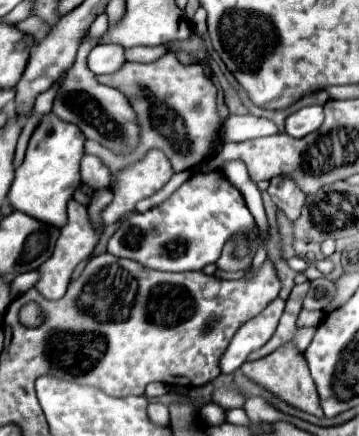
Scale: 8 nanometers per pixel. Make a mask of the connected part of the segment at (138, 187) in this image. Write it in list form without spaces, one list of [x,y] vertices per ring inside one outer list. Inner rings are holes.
[[[152,148],[146,152],[146,156],[130,166],[126,166],[124,170],[118,170],[112,174],[112,192],[114,192],[114,198],[112,202],[100,212],[100,218],[102,218],[102,230],[114,222],[118,222],[124,214],[128,212],[134,212],[136,204],[148,196],[152,196],[154,192],[158,192],[170,178],[174,176],[174,168],[170,164],[170,160],[166,158],[166,154],[158,148]]]

